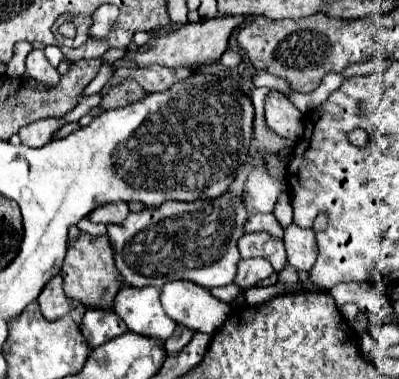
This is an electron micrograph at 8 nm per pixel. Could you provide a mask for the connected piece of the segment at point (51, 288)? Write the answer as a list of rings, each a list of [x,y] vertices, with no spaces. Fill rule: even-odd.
[[[54,276],[42,288],[42,292],[38,296],[38,304],[40,304],[40,310],[42,310],[46,320],[62,318],[64,314],[68,314],[72,310],[72,304],[70,304],[70,300],[66,298],[66,294],[62,290],[62,276]]]

